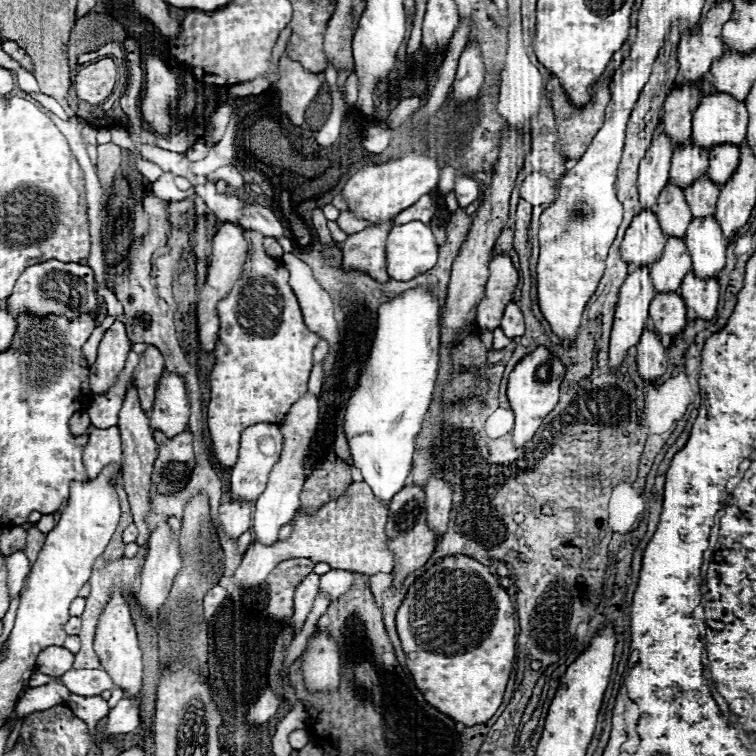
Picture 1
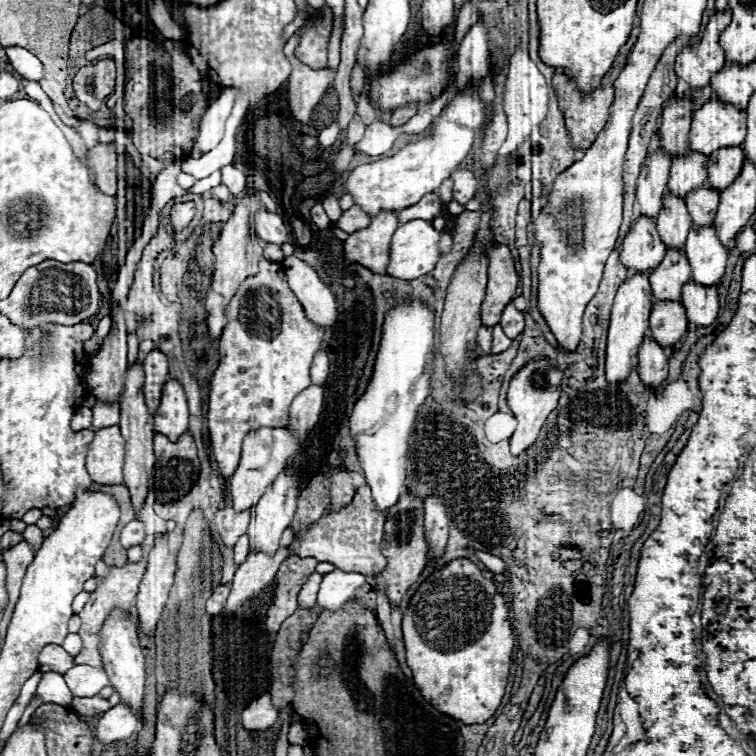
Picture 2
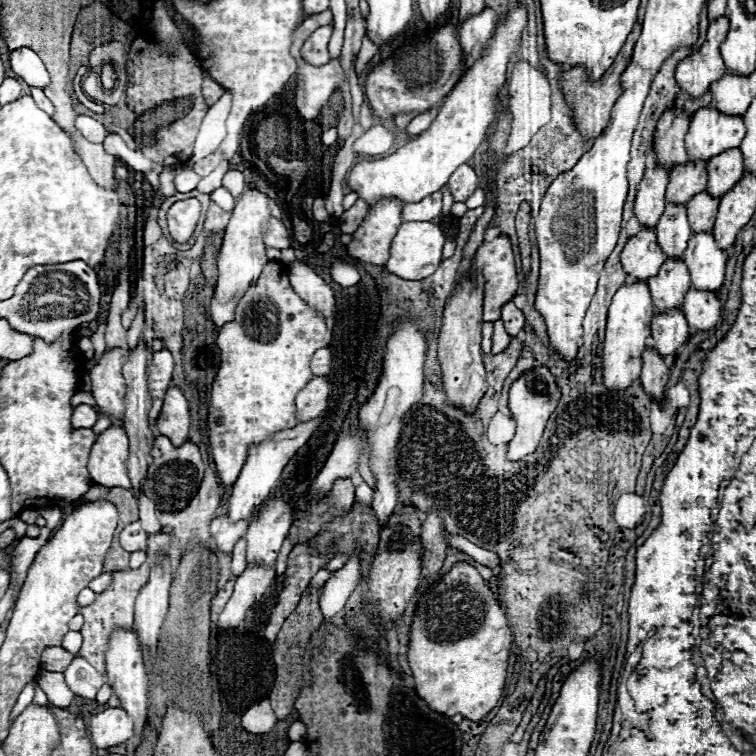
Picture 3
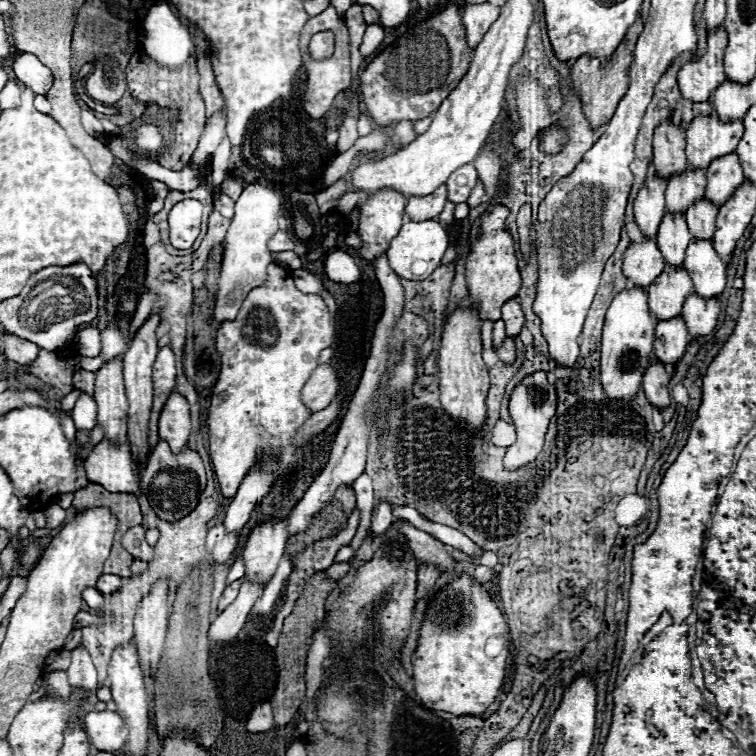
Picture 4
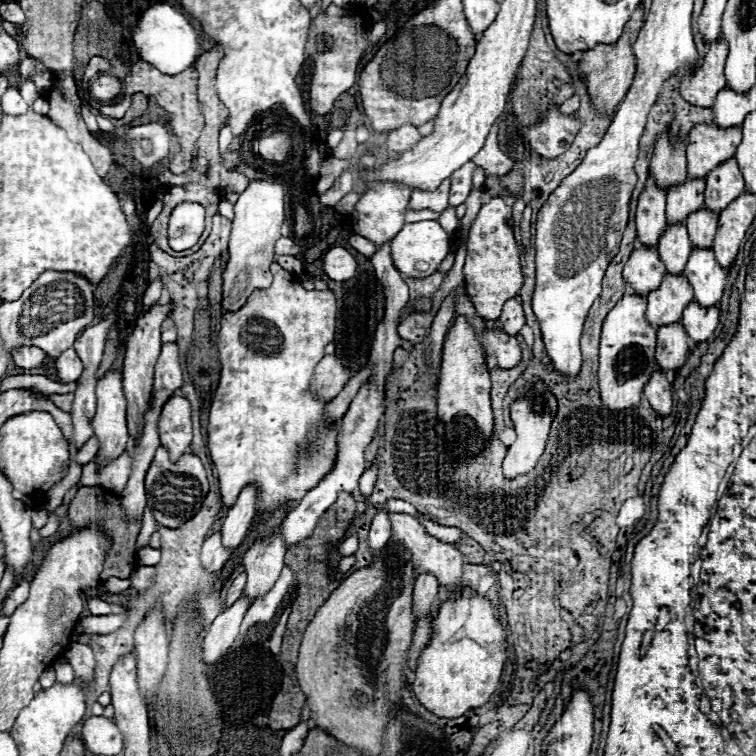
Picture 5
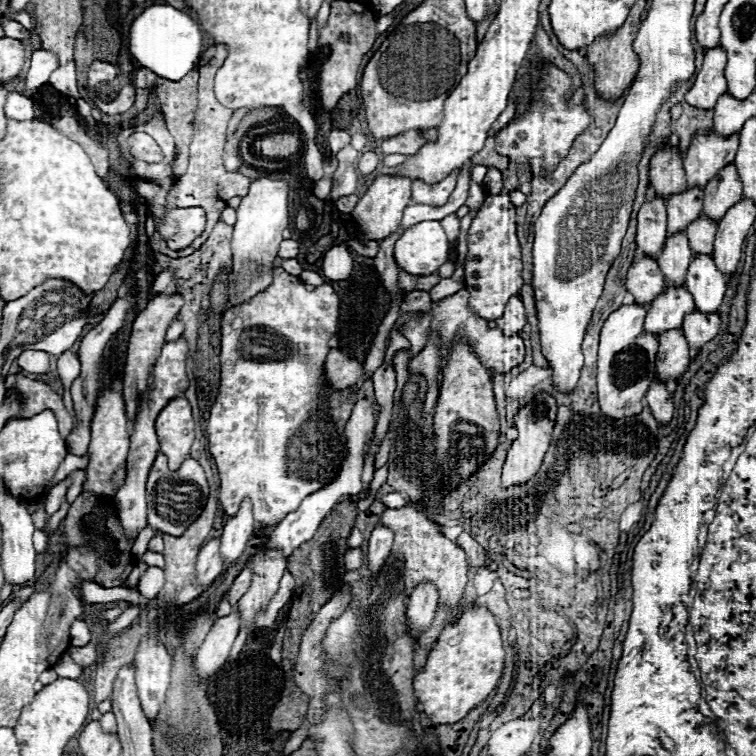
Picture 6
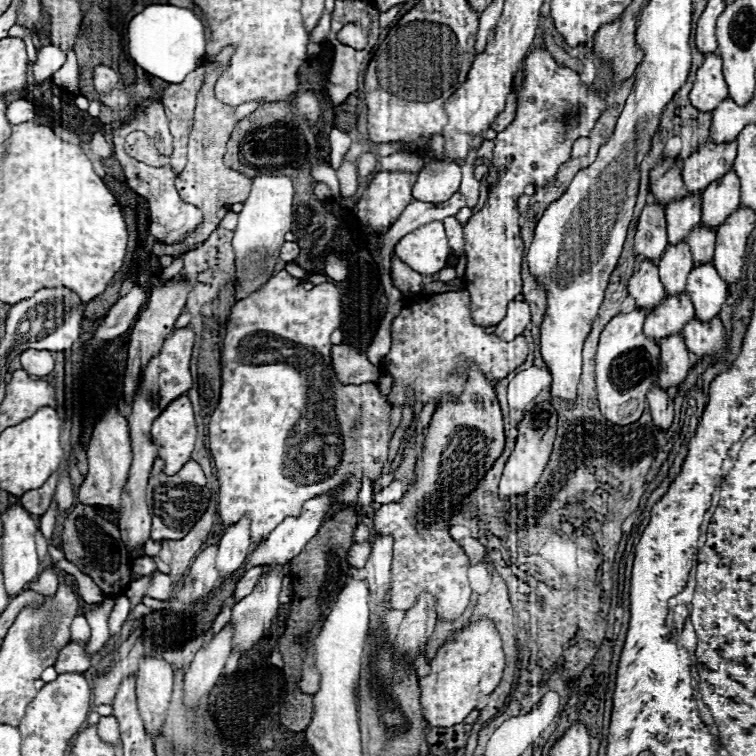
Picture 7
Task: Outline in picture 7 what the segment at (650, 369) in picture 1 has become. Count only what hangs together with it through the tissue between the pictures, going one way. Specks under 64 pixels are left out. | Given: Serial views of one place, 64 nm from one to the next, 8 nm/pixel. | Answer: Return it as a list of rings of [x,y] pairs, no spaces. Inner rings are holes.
[[[654,386],[648,396],[648,406],[650,406],[650,412],[652,412],[652,420],[656,426],[668,430],[670,424],[672,424],[672,416],[674,416],[674,404],[670,402],[668,394],[660,388],[660,386]]]

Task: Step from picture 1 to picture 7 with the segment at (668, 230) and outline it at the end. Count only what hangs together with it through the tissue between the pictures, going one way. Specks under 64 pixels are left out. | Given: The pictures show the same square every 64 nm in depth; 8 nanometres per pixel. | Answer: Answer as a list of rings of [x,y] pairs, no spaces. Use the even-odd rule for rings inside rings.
[[[682,240],[680,244],[670,244],[662,258],[658,260],[660,280],[666,288],[666,294],[680,294],[686,288],[686,278],[692,270],[694,262],[690,256],[688,244]]]

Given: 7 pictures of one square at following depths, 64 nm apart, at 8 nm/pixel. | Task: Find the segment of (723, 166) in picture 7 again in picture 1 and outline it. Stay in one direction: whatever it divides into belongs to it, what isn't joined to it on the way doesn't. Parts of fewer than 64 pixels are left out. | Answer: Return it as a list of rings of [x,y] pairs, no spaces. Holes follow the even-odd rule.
[[[726,92],[706,94],[694,112],[692,142],[702,148],[716,144],[740,144],[746,138],[748,110]]]

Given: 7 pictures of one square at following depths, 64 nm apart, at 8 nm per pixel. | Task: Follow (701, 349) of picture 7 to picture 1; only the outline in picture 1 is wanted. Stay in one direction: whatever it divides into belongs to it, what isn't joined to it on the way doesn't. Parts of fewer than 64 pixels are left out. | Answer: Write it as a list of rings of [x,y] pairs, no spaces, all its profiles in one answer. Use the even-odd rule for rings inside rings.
[[[692,270],[684,276],[680,286],[680,296],[696,318],[710,320],[718,308],[718,280],[696,280]]]

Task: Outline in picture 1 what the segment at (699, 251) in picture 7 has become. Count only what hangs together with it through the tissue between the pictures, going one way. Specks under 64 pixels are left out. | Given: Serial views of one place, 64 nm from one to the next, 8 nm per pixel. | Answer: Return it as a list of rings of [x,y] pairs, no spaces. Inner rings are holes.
[[[706,174],[700,176],[700,180],[696,180],[696,184],[692,184],[692,188],[684,188],[686,202],[692,210],[692,216],[696,216],[696,218],[712,216],[716,212],[718,192],[720,192],[720,186],[714,184]]]

